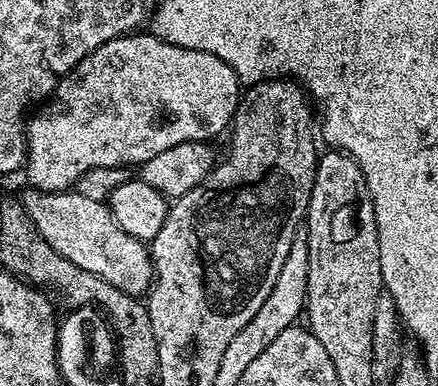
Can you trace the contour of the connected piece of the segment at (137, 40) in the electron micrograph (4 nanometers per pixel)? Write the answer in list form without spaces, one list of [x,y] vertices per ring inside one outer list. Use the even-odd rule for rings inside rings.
[[[141,30],[136,34],[128,36],[116,36],[111,42],[103,42],[103,46],[99,46],[91,54],[87,54],[75,65],[70,72],[60,82],[53,92],[52,99],[42,103],[37,113],[34,111],[27,120],[27,173],[29,172],[28,183],[32,187],[37,188],[40,192],[68,192],[77,183],[77,179],[83,174],[87,174],[87,170],[95,170],[99,166],[115,166],[116,168],[125,168],[134,164],[140,166],[155,154],[160,154],[163,150],[167,150],[171,146],[179,146],[179,142],[187,142],[188,140],[204,140],[212,141],[212,136],[217,136],[221,131],[224,133],[226,129],[233,123],[233,116],[237,113],[237,105],[243,95],[243,85],[238,80],[235,70],[231,70],[231,66],[227,66],[227,62],[223,62],[223,58],[215,58],[215,54],[207,54],[203,50],[187,50],[183,46],[175,46],[171,42],[161,40],[158,36],[150,34],[148,31]]]

